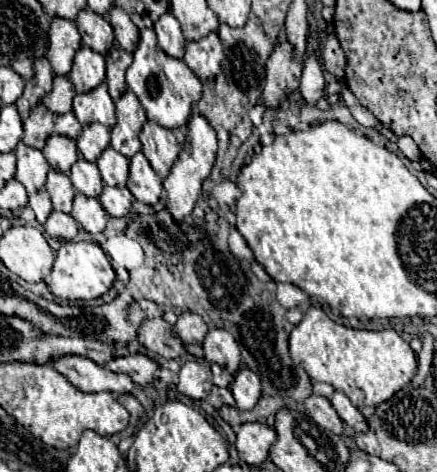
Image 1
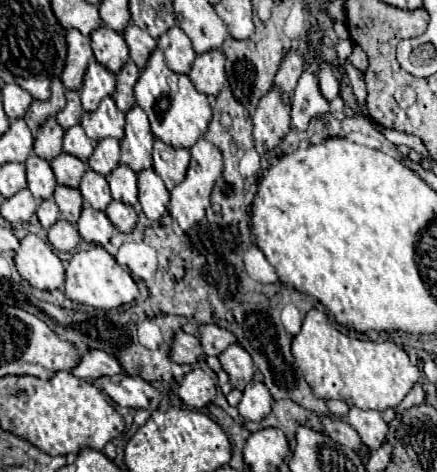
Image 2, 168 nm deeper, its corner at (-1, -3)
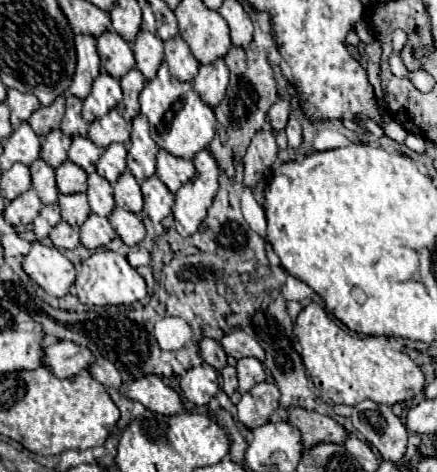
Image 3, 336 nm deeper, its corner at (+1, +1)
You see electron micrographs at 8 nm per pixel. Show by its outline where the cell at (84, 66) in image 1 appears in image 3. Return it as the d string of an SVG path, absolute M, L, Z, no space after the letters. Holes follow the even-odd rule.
M101 70L101 74L93 80L89 96L83 100L83 118L95 120L97 116L103 116L109 112L109 108L115 108L121 102L121 86L119 80L113 78L109 72Z

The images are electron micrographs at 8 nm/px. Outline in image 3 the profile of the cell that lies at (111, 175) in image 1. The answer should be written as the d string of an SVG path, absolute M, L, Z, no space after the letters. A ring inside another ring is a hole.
M125 170L119 176L119 180L113 184L113 192L115 192L117 206L121 206L129 212L135 212L135 214L139 214L143 210L143 196L139 190L139 184L129 170Z

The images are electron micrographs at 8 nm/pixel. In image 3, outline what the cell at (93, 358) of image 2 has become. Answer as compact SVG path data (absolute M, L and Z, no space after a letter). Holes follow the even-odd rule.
M57 342L45 348L45 362L57 378L73 378L93 366L95 356L89 348L75 342Z

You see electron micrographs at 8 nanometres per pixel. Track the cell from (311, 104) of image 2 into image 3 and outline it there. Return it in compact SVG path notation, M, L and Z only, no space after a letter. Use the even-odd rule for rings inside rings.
M295 114L289 116L289 122L287 122L287 140L289 140L289 148L299 148L301 146L301 124L297 120Z

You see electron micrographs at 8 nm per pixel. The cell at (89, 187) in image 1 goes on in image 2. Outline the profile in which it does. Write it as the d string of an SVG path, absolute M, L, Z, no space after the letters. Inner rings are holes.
M91 168L85 172L81 186L79 186L83 198L95 208L95 210L105 210L111 202L111 192L109 192L109 184L105 180L105 176L93 172Z

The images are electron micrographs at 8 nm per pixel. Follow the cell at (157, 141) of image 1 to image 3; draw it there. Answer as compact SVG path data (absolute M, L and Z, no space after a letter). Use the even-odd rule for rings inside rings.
M159 150L157 154L157 178L175 194L185 182L189 182L195 174L193 162L185 158L177 158L167 150Z

